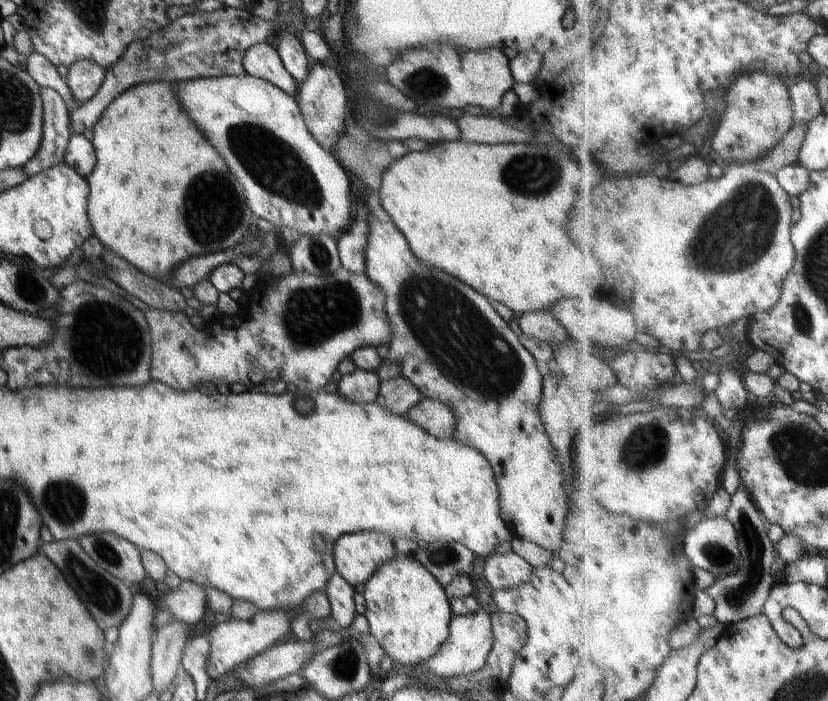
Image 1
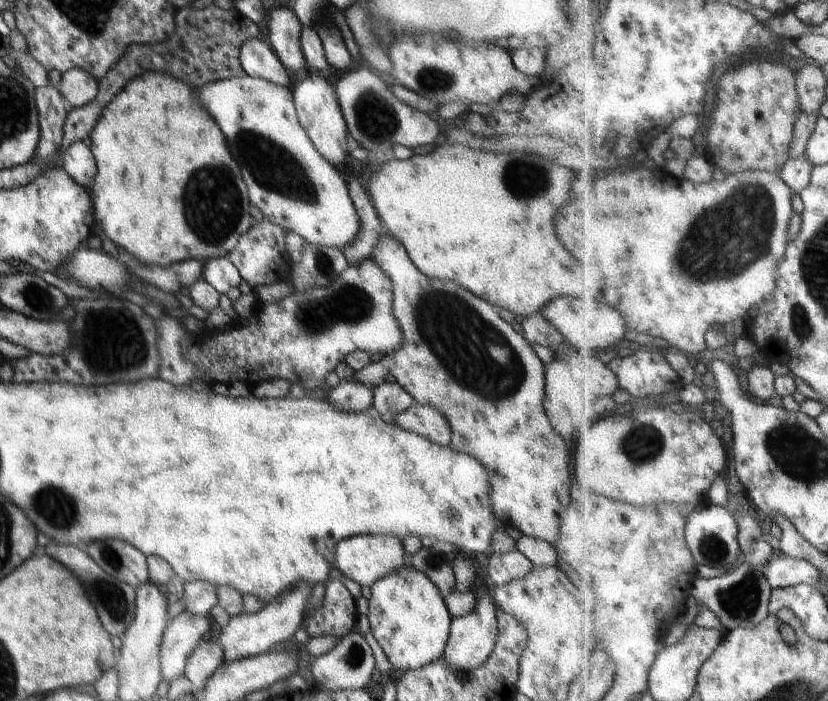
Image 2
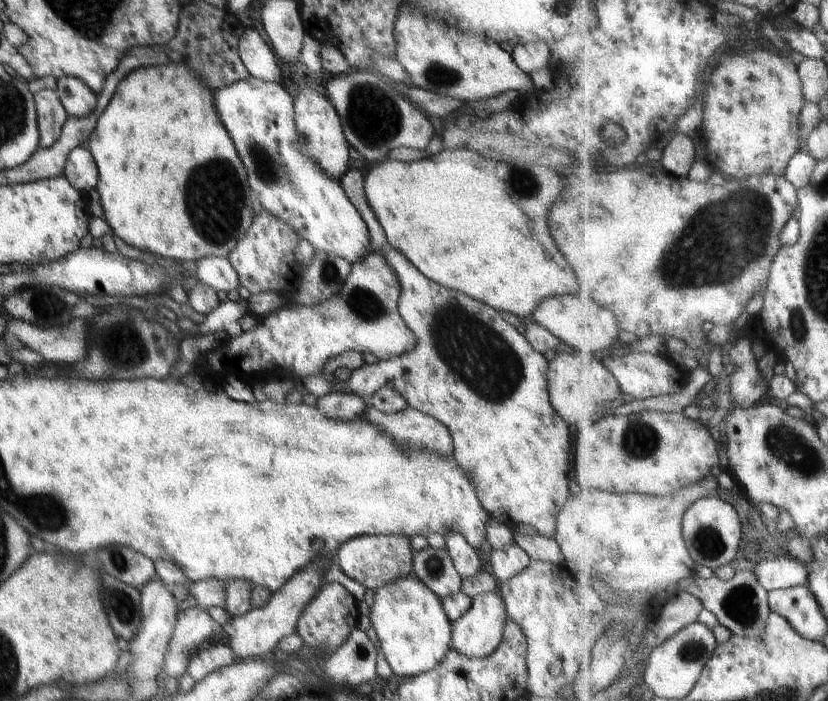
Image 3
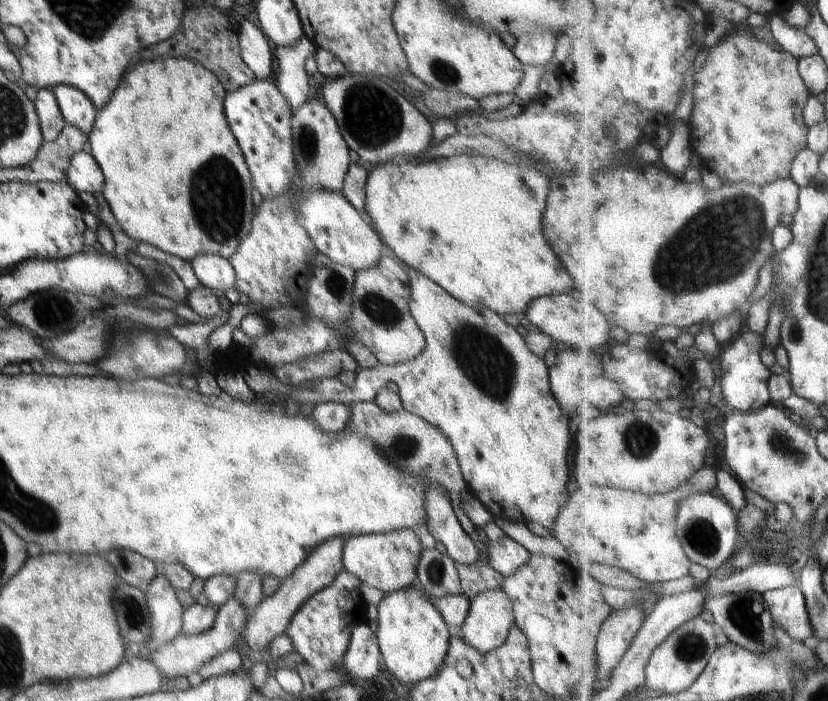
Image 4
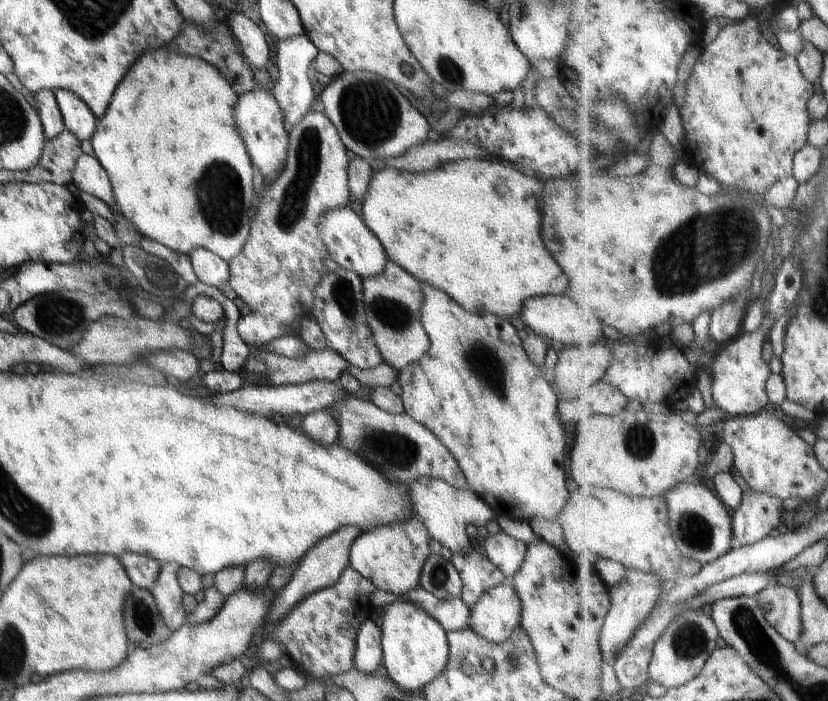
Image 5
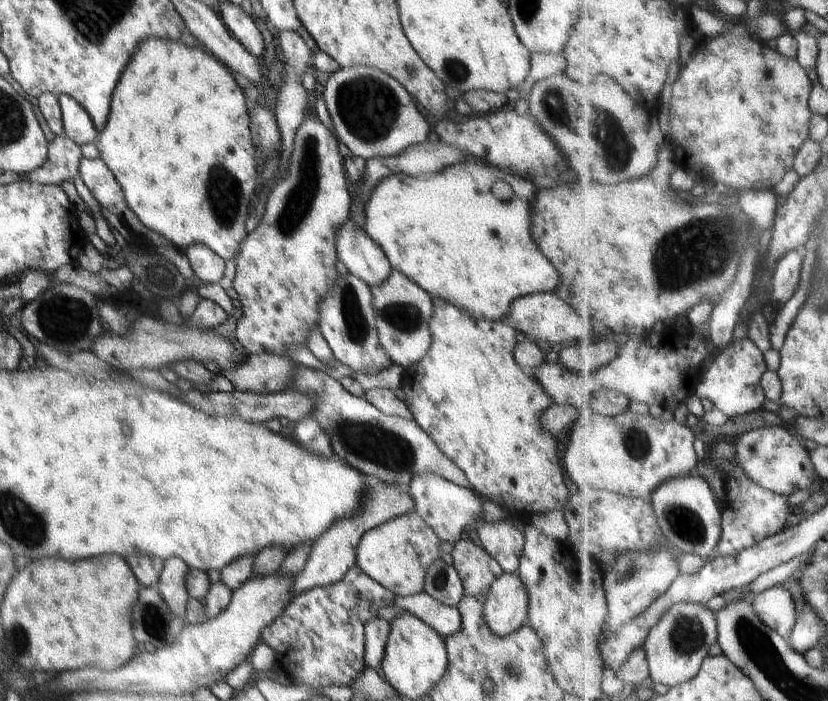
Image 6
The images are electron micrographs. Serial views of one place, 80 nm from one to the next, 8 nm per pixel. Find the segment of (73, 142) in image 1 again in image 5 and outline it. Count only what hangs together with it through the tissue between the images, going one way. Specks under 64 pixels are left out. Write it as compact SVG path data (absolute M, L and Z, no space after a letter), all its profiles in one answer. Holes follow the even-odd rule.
M82 153L76 161L72 173L73 184L79 189L96 196L112 210L120 213L118 203L113 195L113 186L109 174L96 157Z

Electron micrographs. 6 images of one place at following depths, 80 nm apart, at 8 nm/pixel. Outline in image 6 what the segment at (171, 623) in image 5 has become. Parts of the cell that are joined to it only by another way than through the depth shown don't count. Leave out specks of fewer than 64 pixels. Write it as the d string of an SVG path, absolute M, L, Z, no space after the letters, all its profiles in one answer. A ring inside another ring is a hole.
M170 557L163 561L159 584L156 587L163 601L169 606L171 613L184 619L189 594L186 588L186 577L189 566L178 557Z

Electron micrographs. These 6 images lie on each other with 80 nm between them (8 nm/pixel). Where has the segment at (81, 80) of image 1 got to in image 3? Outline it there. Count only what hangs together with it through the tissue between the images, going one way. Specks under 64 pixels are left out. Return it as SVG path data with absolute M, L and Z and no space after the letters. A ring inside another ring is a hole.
M76 77L58 79L55 91L69 118L87 117L97 107L96 94Z

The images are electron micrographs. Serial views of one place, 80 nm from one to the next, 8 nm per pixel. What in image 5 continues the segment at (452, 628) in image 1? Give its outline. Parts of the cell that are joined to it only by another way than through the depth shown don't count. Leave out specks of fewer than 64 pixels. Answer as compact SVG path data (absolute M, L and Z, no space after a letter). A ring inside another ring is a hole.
M506 580L481 595L471 612L469 626L484 640L501 643L510 638L520 621L520 597L510 580Z

